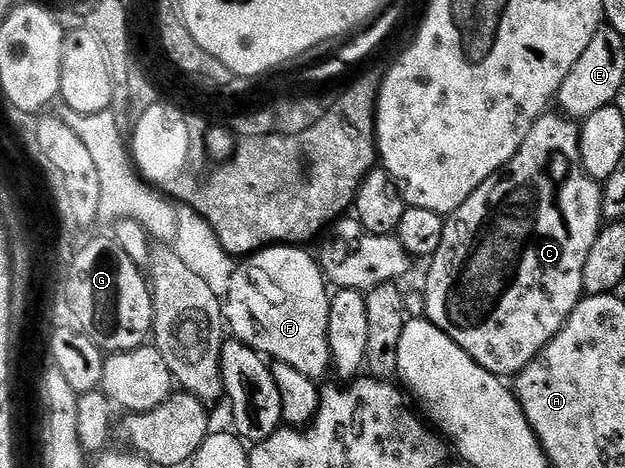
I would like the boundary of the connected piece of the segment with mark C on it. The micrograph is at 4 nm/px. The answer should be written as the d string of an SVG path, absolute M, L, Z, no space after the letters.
M545 112L544 116L539 117L534 123L534 127L530 127L530 135L526 135L522 147L518 147L511 163L490 175L490 179L486 179L486 183L482 183L482 187L478 187L478 191L474 191L474 195L470 195L470 199L466 199L466 203L462 203L462 207L458 207L445 220L442 243L430 259L429 265L432 266L429 267L428 278L424 281L424 309L428 312L425 313L427 320L435 323L446 335L450 335L450 339L454 339L454 343L458 343L458 347L462 347L466 355L470 355L482 367L486 367L486 371L490 371L495 377L515 378L552 342L554 335L562 331L566 319L570 319L574 307L578 307L581 297L585 296L582 271L586 271L590 247L594 247L594 239L598 239L602 228L601 190L601 182L588 176L580 158L580 125L573 118L563 116L559 112Z

